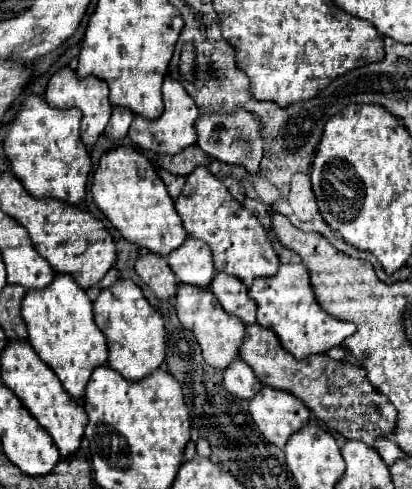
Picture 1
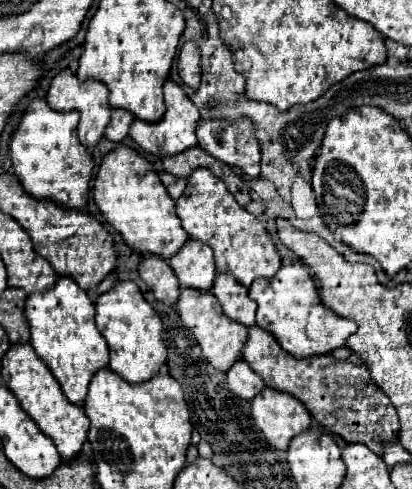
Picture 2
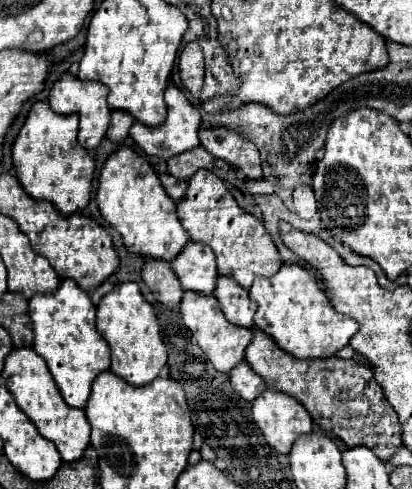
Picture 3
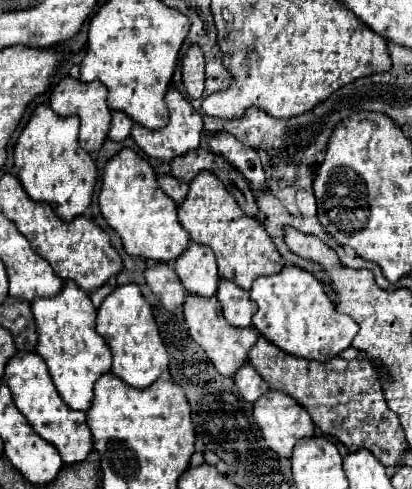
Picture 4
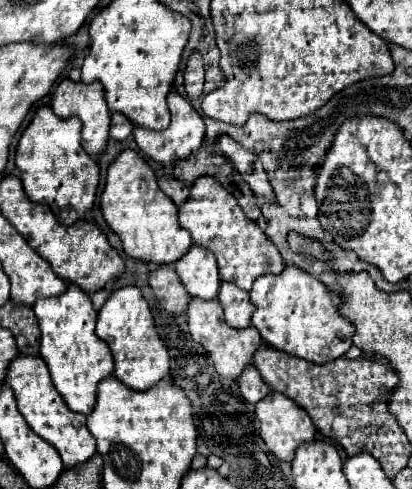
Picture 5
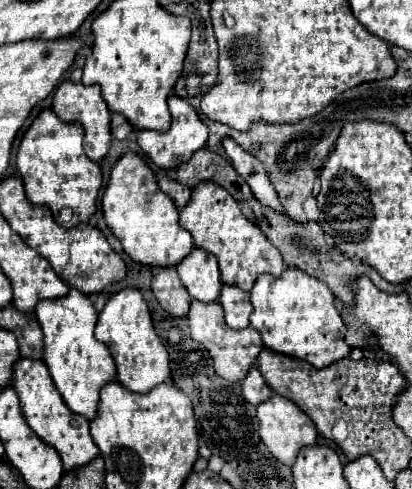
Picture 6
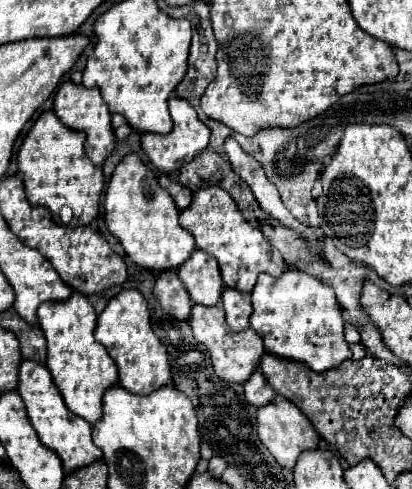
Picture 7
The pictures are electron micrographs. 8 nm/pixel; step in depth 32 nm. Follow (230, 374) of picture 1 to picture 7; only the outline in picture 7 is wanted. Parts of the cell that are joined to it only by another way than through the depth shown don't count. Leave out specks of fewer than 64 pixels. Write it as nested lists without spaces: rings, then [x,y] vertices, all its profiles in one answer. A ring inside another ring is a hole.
[[[256,370],[250,376],[250,380],[244,384],[244,394],[246,394],[246,400],[256,408],[260,408],[264,404],[270,404],[274,400],[274,396],[276,396],[276,392],[266,382],[266,378],[264,378],[264,374],[260,370]]]

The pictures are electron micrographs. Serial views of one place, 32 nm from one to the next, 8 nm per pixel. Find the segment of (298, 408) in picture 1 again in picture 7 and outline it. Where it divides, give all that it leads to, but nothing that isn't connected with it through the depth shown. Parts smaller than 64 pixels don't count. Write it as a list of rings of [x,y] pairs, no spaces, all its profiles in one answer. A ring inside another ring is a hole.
[[[276,396],[270,404],[258,410],[258,438],[284,468],[294,468],[298,456],[304,450],[316,450],[320,444],[320,434],[314,430],[312,422],[286,398]]]

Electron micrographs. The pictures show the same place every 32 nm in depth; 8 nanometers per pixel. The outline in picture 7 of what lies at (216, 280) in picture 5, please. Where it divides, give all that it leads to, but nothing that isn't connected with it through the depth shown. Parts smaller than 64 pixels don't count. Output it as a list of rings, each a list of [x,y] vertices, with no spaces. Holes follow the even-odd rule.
[[[194,250],[194,254],[178,268],[178,276],[184,282],[194,304],[216,306],[222,298],[222,276],[214,256]]]

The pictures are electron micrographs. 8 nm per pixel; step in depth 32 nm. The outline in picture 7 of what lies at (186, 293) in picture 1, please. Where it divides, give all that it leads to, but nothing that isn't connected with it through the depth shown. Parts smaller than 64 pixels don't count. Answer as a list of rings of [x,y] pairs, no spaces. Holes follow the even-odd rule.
[[[194,304],[188,324],[192,326],[194,338],[200,344],[204,344],[206,350],[210,352],[212,368],[214,368],[214,372],[216,372],[216,376],[220,380],[244,384],[248,380],[248,376],[252,376],[252,372],[258,368],[260,358],[264,356],[264,344],[262,344],[260,336],[256,332],[252,332],[250,328],[244,330],[244,332],[232,332],[228,328],[228,324],[226,324],[222,306],[200,306],[200,304]]]

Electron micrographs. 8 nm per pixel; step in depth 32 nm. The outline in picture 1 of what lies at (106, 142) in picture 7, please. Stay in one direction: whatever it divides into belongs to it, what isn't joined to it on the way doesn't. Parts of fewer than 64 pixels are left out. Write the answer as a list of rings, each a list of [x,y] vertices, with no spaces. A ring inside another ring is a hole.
[[[68,66],[58,70],[50,82],[48,82],[48,88],[46,88],[46,94],[44,94],[46,102],[52,106],[52,108],[78,108],[82,112],[82,122],[80,122],[80,140],[90,148],[96,144],[96,140],[100,138],[100,134],[104,132],[108,120],[110,120],[110,112],[112,112],[112,106],[108,102],[108,86],[104,84],[104,80],[98,80],[94,76],[88,76],[86,80],[78,80],[78,76],[74,74],[74,70],[70,70]]]

